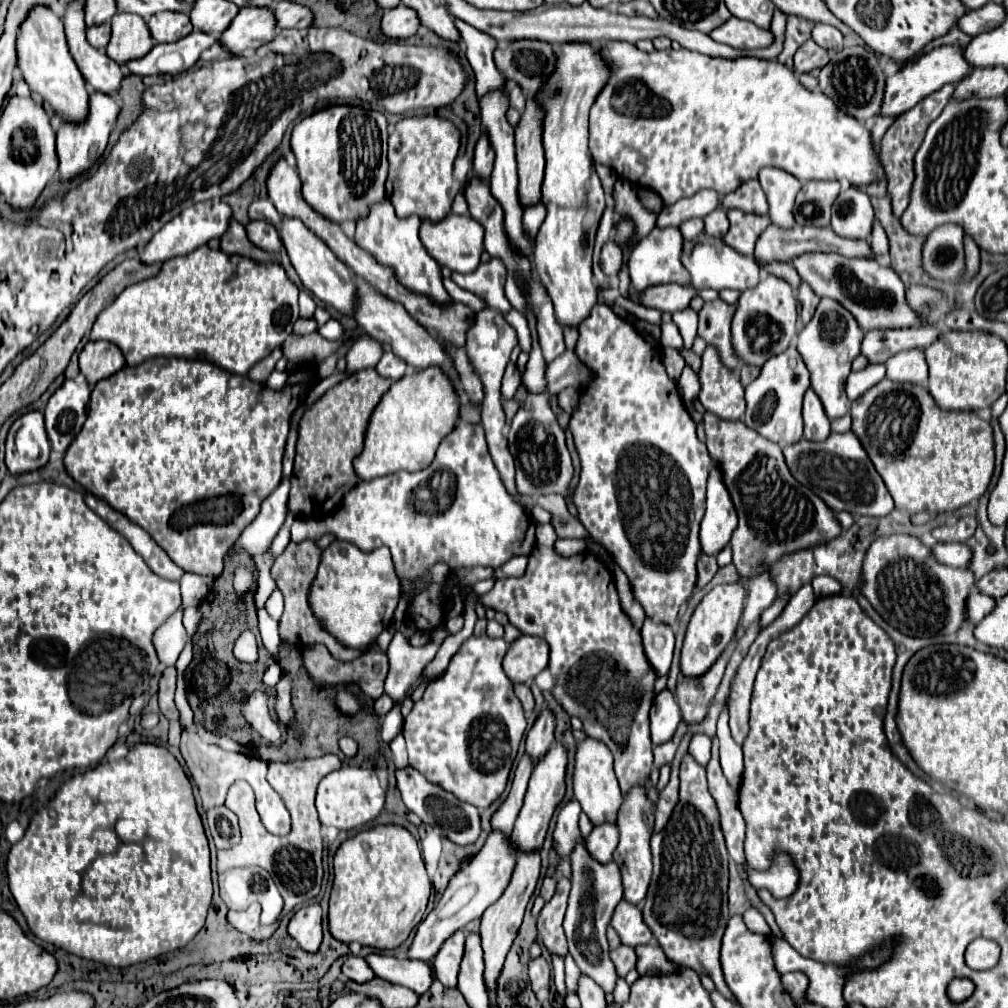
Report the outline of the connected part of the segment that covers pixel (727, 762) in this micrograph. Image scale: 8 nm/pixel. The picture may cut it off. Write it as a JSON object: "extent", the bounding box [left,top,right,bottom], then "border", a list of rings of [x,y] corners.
{"extent":[716,700,744,788],"border":[[[728,700],[724,704],[724,710],[720,712],[718,732],[716,734],[720,738],[720,762],[722,762],[724,776],[726,776],[728,784],[732,788],[738,788],[740,780],[742,780],[744,762],[742,762],[742,748],[730,736],[730,728],[728,728]]]}

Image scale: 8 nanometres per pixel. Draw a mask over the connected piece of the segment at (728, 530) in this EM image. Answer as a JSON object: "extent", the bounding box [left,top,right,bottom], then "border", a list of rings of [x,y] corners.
{"extent":[700,466,738,554],"border":[[[714,466],[708,478],[708,496],[706,496],[706,514],[700,526],[700,544],[704,554],[718,554],[736,530],[738,516],[730,494],[726,490],[722,470]]]}

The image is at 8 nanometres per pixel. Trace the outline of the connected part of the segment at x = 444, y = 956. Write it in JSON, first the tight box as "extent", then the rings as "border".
{"extent":[434,930,464,988],"border":[[[456,930],[438,950],[436,958],[434,958],[434,974],[436,978],[448,986],[448,988],[456,988],[456,976],[458,976],[458,966],[464,954],[464,932]]]}

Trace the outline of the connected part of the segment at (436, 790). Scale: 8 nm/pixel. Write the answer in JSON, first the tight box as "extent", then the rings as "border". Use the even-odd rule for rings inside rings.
{"extent":[396,766,480,846],"border":[[[412,766],[396,768],[396,780],[398,780],[398,790],[402,794],[406,808],[412,810],[422,822],[426,822],[430,826],[438,826],[448,840],[452,840],[460,846],[468,846],[468,844],[476,842],[476,838],[480,836],[480,816],[478,816],[478,810],[472,804],[458,800],[454,794],[446,792],[440,784],[426,780]]]}

